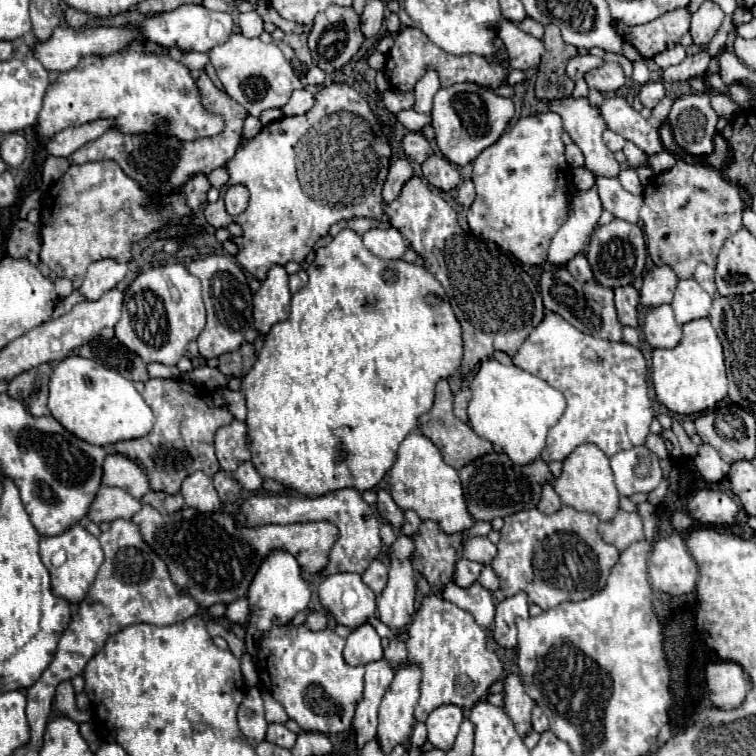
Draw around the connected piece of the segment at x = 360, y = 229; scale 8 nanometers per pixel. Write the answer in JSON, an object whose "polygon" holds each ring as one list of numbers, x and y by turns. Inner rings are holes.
{"polygon":[[352,218,349,220,342,220,334,224,329,231,332,237,335,237,340,230,349,228,354,230,359,236,362,236,370,228,390,228,392,225,389,221,372,220,366,218]]}

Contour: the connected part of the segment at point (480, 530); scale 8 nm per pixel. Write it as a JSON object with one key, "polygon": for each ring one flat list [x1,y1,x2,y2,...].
{"polygon":[[476,522,476,524,464,534,464,542,466,542,468,538,472,538,472,536,486,536,490,530,492,530,492,526,490,526,488,522]]}

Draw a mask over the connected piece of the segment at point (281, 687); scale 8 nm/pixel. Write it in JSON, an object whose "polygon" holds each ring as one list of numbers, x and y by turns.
{"polygon":[[272,626,260,640,258,674,272,698,284,706,288,718,296,720,302,730,338,734,352,724,354,710,362,700,364,666,348,666,344,662,344,642,328,628,312,632,306,626]]}

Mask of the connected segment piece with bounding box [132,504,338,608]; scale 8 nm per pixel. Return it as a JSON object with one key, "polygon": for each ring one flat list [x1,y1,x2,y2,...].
{"polygon":[[142,506,142,510,138,514,134,514,132,522,140,528,140,534,144,538,144,542,166,562,168,566,168,574,172,578,172,582,186,594,190,594,190,598,194,598,198,602,198,606,206,608,212,604,230,604,238,598,244,598,248,592,248,586,256,574,256,570,260,568,262,560,274,552,274,550,286,550,290,552,300,568,304,572,320,572,326,564,328,564,328,552,336,540,338,530,330,524,330,522,304,522,304,524,264,524,264,526,240,526,234,518,234,514,226,514,226,512,200,512,194,508,182,508,174,514,160,514,158,510,154,510,152,506]]}

